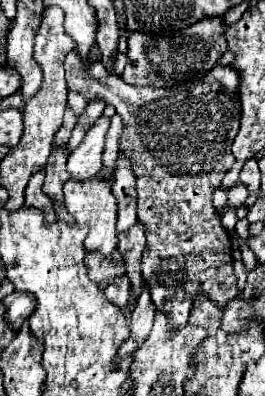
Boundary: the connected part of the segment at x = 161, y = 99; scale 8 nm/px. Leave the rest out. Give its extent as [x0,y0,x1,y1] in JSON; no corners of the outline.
[65,50,241,330]

